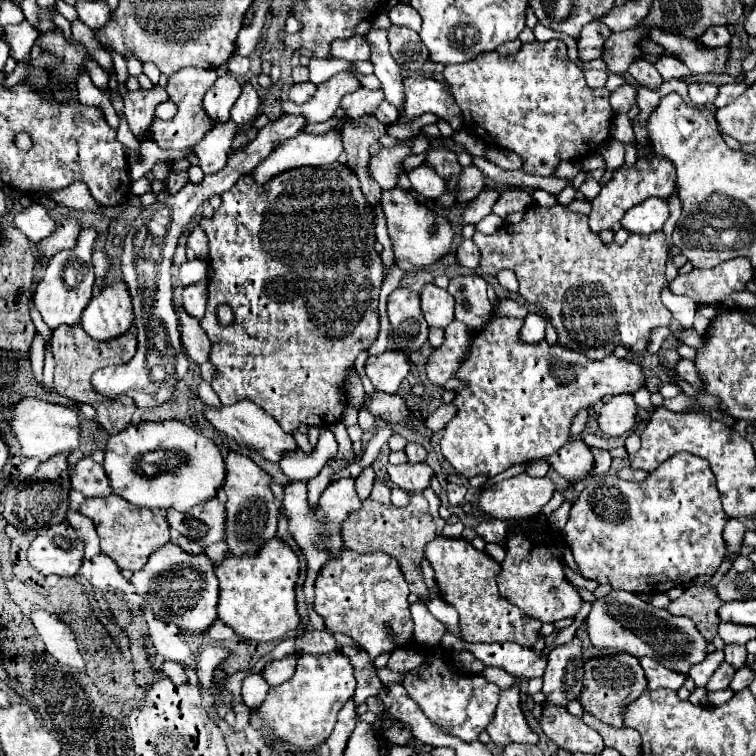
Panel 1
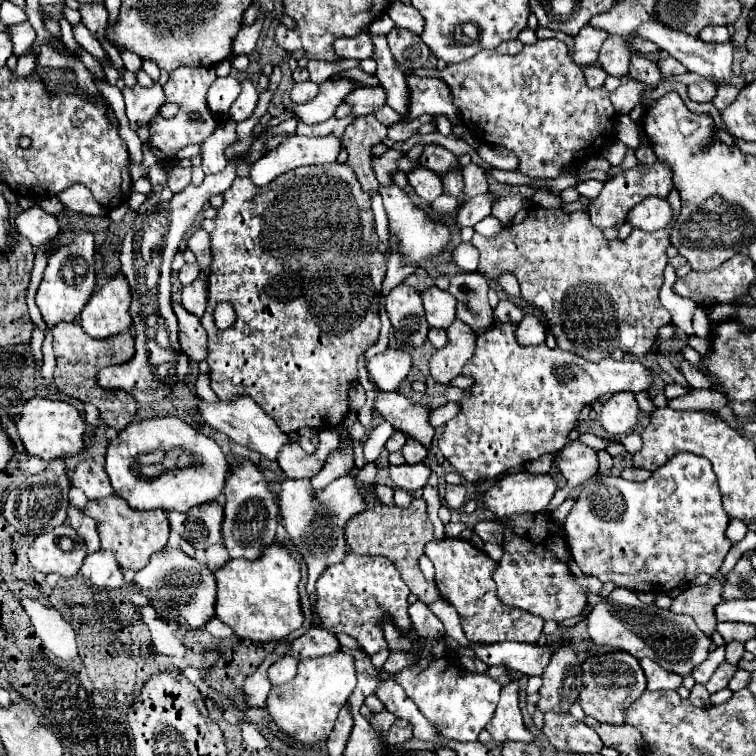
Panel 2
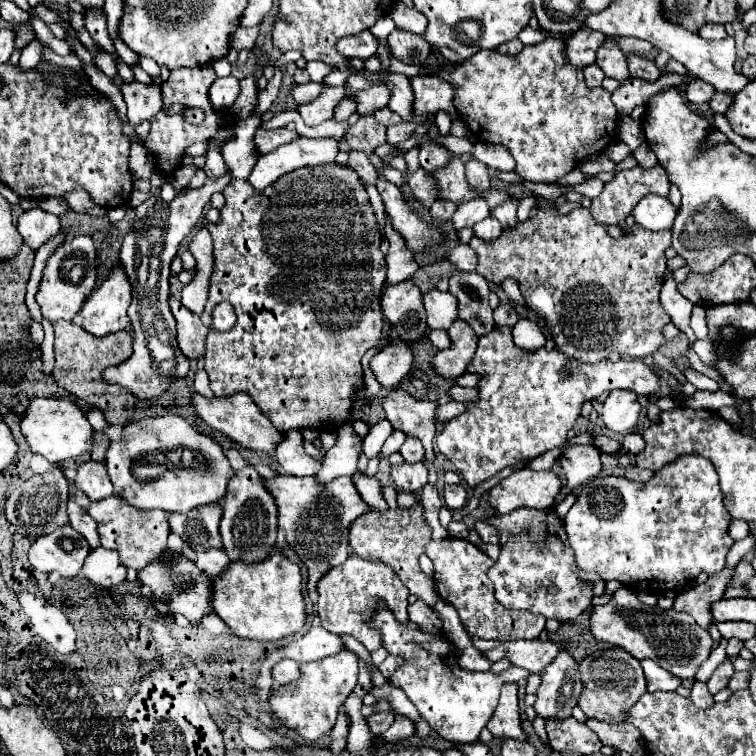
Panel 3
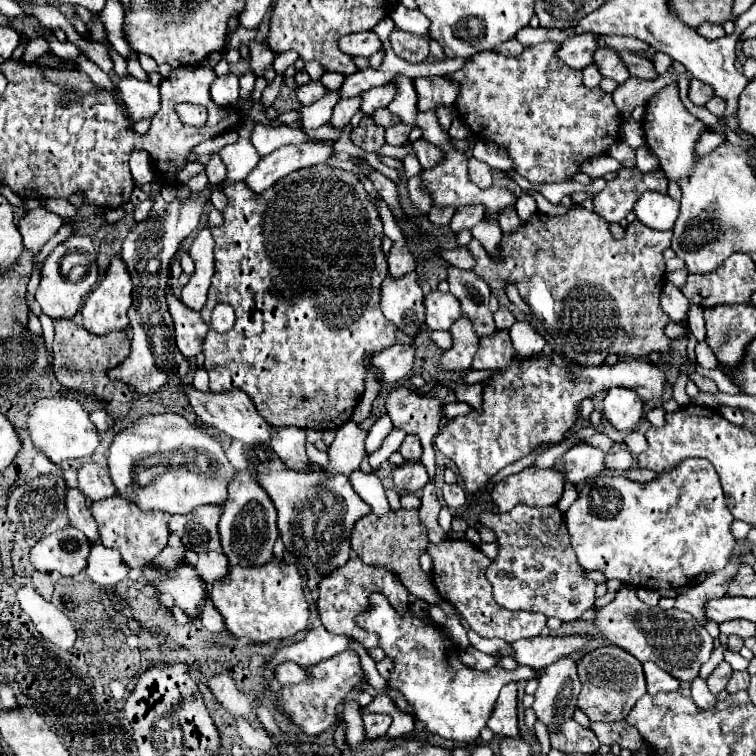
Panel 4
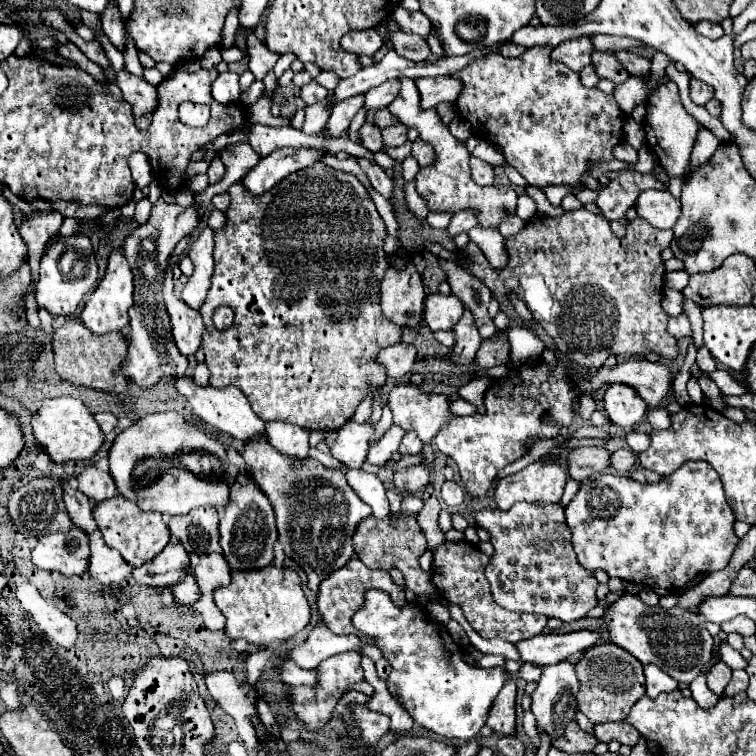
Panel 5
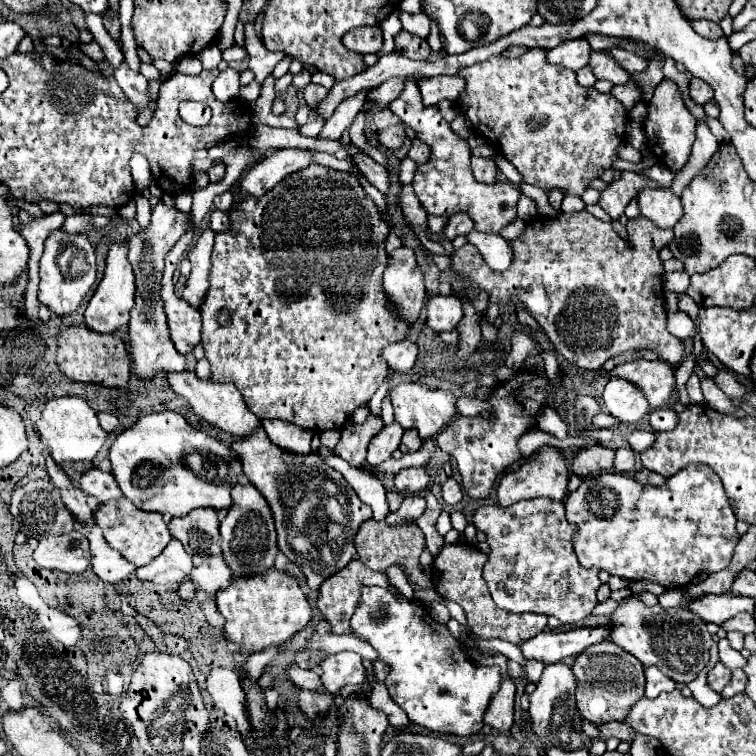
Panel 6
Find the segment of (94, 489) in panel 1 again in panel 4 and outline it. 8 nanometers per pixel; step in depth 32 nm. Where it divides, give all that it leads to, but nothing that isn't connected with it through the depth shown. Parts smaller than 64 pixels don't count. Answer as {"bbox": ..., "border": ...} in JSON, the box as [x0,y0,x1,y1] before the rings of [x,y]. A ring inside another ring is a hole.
{"bbox":[78,460,116,502],"border":[[[92,460],[84,462],[78,472],[78,490],[92,502],[116,496],[116,488],[112,484],[112,478],[108,476],[108,470]]]}

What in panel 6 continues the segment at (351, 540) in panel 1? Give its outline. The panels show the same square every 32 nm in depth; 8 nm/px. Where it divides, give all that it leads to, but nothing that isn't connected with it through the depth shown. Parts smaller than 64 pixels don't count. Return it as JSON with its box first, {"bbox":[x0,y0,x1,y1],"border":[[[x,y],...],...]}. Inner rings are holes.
{"bbox":[356,520,432,588],"border":[[[368,520],[360,526],[358,534],[356,534],[356,550],[360,554],[360,560],[370,568],[370,570],[386,570],[392,564],[402,564],[406,568],[408,580],[414,588],[428,588],[432,586],[432,580],[424,580],[422,572],[420,572],[420,554],[424,548],[424,534],[416,524],[402,524],[400,528],[392,528],[386,526],[384,522],[376,522],[376,520]]]}

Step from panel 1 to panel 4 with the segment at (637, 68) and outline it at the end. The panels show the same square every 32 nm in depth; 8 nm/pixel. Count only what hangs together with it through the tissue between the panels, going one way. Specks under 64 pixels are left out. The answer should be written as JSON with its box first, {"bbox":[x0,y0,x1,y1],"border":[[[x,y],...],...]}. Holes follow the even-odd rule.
{"bbox":[620,52,656,80],"border":[[[622,52],[620,54],[624,66],[628,68],[630,76],[638,76],[638,78],[644,78],[644,80],[654,80],[656,78],[656,72],[654,72],[654,66],[648,58],[642,58],[634,52]]]}

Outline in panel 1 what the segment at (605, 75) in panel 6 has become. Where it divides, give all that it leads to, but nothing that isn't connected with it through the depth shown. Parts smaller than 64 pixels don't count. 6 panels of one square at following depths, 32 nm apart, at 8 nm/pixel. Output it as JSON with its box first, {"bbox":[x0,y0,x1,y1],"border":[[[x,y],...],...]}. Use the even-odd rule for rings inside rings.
{"bbox":[602,28,644,74],"border":[[[638,28],[636,32],[618,32],[610,34],[610,38],[604,44],[602,60],[610,74],[624,74],[630,66],[630,62],[636,56],[642,56],[636,42],[644,36],[644,28]]]}

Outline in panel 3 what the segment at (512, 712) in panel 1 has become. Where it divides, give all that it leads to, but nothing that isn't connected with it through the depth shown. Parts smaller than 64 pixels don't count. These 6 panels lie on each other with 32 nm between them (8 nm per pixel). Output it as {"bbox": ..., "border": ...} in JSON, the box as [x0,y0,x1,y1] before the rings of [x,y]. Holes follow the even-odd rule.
{"bbox":[488,684,526,740],"border":[[[504,684],[498,706],[494,710],[494,716],[488,722],[488,730],[504,740],[504,738],[514,738],[514,740],[526,740],[526,734],[520,728],[520,712],[518,712],[518,684]]]}

